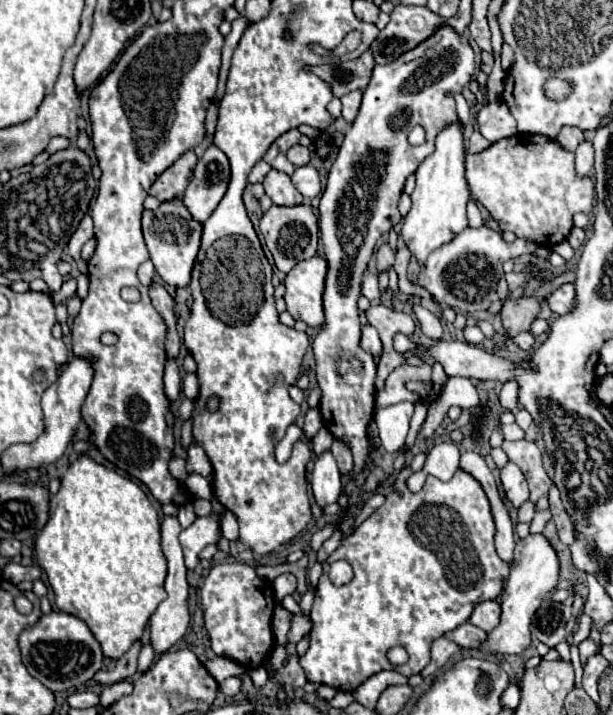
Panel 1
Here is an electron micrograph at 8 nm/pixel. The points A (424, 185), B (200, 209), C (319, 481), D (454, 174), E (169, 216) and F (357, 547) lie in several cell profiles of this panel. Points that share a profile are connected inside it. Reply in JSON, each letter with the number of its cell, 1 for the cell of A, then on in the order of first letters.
{"A":1,"B":2,"C":3,"D":1,"E":4,"F":5}

